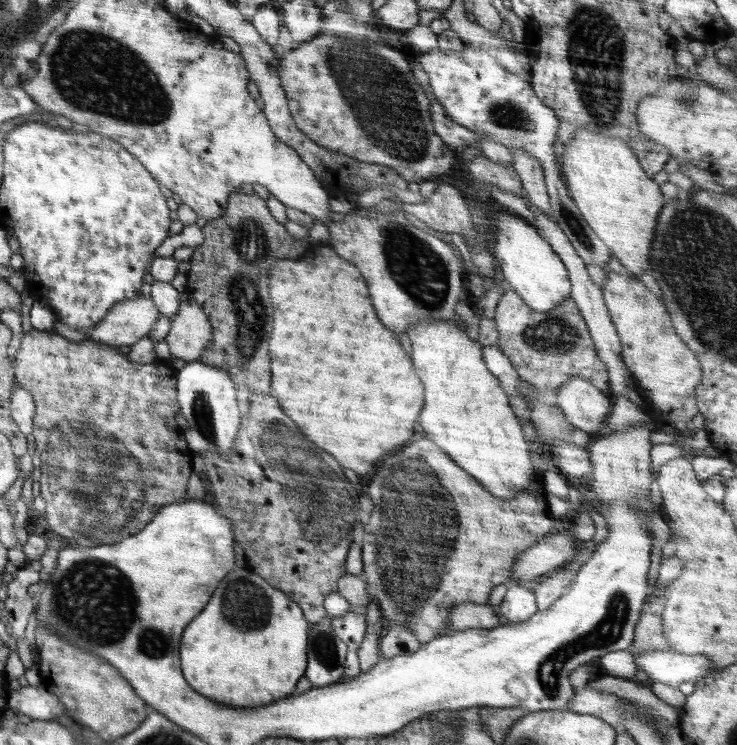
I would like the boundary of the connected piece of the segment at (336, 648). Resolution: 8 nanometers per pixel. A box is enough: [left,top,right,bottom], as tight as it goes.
[305,616,346,687]

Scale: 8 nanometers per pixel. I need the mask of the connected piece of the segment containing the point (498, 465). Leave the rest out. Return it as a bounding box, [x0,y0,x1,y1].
[406,319,531,498]

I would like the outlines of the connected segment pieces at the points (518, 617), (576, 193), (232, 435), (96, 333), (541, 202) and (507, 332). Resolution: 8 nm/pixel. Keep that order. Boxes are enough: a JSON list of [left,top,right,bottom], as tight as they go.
[[496,585,536,622],[557,128,671,278],[177,361,241,454],[86,294,159,347],[510,148,551,218],[493,287,611,395]]

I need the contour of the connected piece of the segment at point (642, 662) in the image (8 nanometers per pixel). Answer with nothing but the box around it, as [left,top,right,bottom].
[634,651,713,687]

